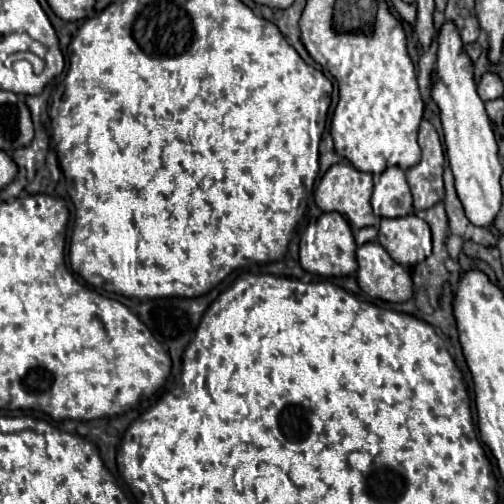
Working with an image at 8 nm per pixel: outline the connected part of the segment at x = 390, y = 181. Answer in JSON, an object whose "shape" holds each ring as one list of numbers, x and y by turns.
{"shape":[[390,166,374,184,372,208,378,218,400,218,412,212,412,194,404,170]]}

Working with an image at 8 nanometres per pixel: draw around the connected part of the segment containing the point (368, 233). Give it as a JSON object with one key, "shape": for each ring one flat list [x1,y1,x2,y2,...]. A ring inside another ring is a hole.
{"shape":[[374,226,360,228,360,232,355,235,355,242,357,246,362,246,362,244,366,244,366,242,372,242,372,240,376,240,376,236,378,236,378,230,376,230]]}

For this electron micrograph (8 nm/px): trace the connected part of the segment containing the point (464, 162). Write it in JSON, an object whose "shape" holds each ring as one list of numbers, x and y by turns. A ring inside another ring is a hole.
{"shape":[[446,20,438,34,438,80,432,88,432,100,440,108,444,142,448,162,456,180,458,198,466,210,466,216,476,226,492,226,500,202,502,202,502,160,490,126,490,118,484,110,484,102,476,92,474,64,464,52,464,42,452,20]]}

